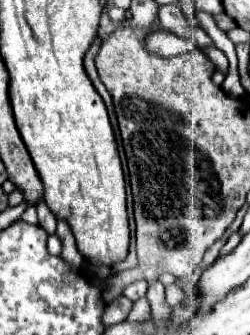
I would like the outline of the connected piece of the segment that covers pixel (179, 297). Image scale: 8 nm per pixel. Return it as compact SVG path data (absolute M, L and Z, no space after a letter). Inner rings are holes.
M172 283L172 285L166 287L166 303L168 303L170 307L180 305L180 303L184 301L184 295L186 295L186 293L184 293L176 283Z

